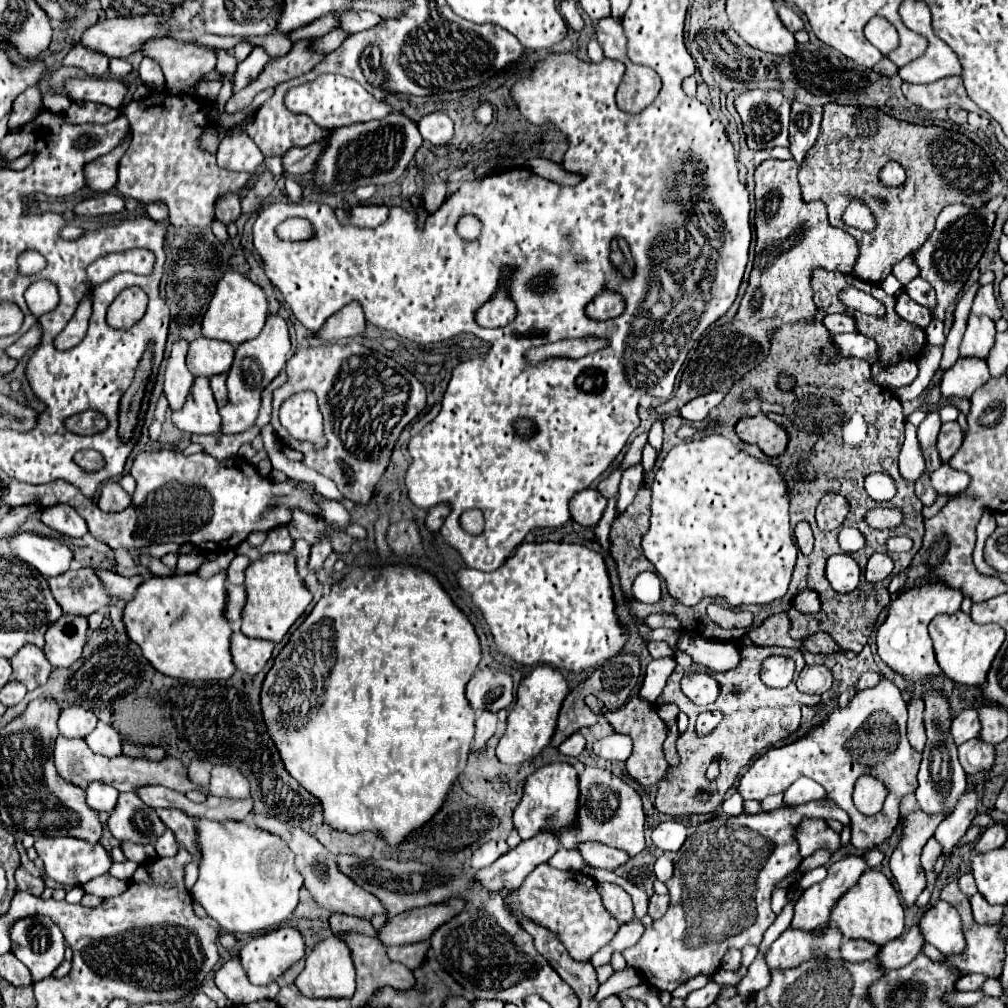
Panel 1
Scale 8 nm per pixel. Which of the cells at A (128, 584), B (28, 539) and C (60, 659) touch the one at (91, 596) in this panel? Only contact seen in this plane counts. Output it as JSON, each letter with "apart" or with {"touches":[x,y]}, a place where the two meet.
{"A":{"touches":[101,583]},"B":{"touches":[58,574]},"C":{"touches":[76,614]}}

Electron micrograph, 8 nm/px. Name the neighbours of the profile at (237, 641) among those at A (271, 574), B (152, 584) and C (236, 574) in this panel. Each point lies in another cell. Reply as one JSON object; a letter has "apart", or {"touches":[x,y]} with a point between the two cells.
{"A":{"touches":[257,638]},"B":{"touches":[230,652]},"C":"apart"}

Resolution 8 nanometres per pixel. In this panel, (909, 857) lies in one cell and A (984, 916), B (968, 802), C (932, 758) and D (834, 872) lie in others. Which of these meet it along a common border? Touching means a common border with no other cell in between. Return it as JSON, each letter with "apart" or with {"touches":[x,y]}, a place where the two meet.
{"A":"apart","B":{"touches":[937,825]},"C":{"touches":[926,811]},"D":"apart"}

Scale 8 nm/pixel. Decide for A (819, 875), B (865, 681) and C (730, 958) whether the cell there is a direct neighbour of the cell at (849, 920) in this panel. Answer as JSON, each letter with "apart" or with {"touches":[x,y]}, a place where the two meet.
{"A":"apart","B":"apart","C":"apart"}

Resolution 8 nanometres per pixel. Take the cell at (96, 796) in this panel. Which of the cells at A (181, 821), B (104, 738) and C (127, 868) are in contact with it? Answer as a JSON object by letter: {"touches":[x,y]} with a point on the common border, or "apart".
{"A":"apart","B":"apart","C":"apart"}

